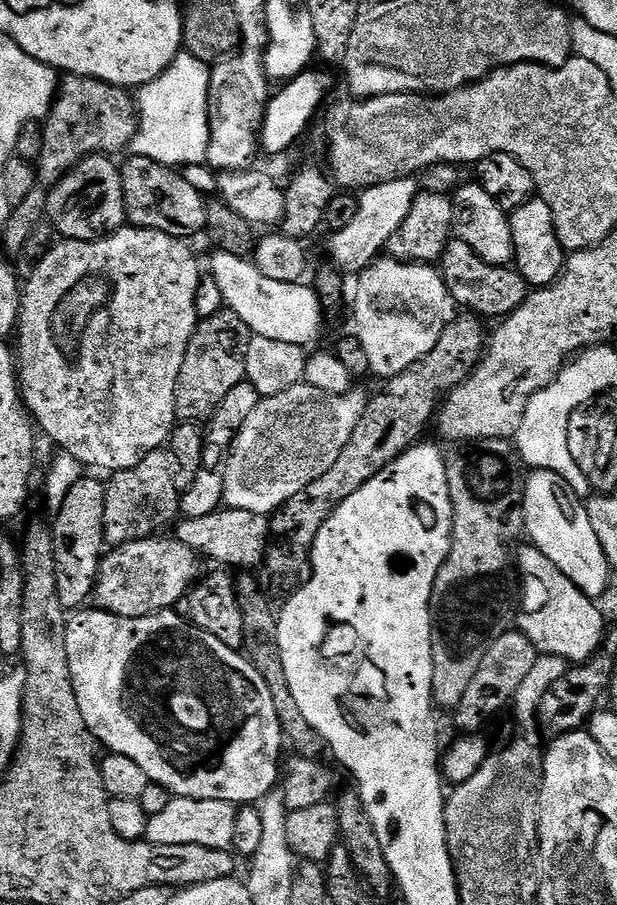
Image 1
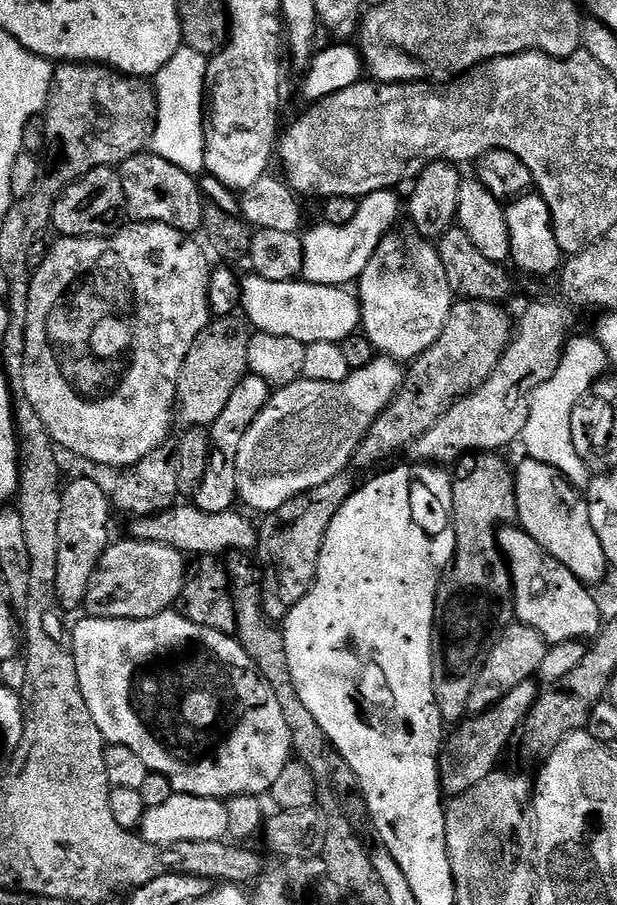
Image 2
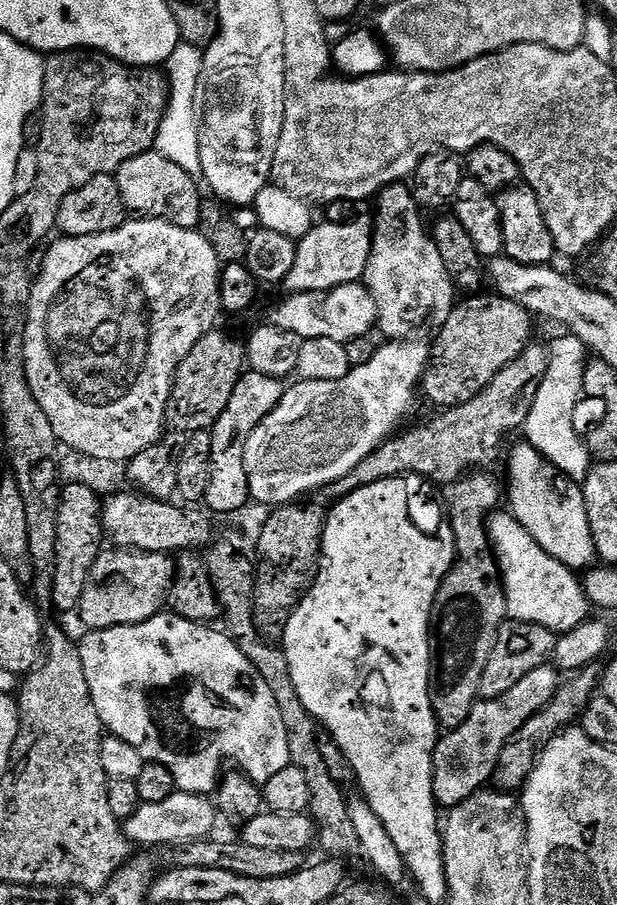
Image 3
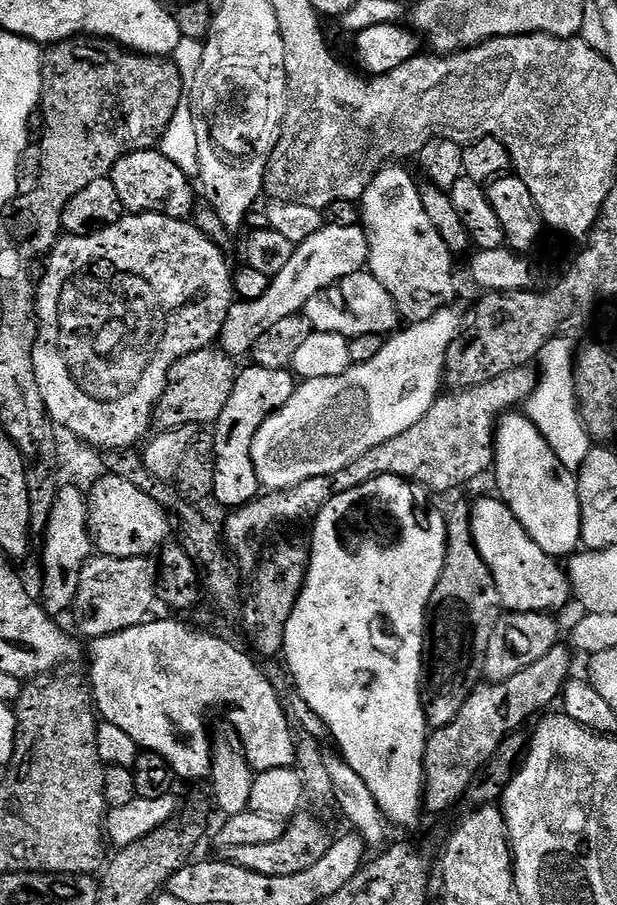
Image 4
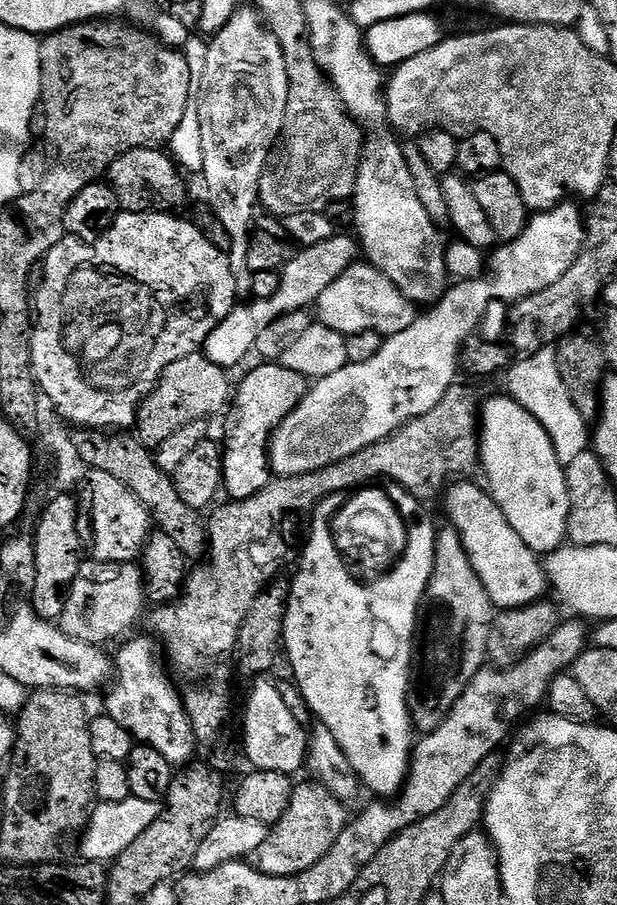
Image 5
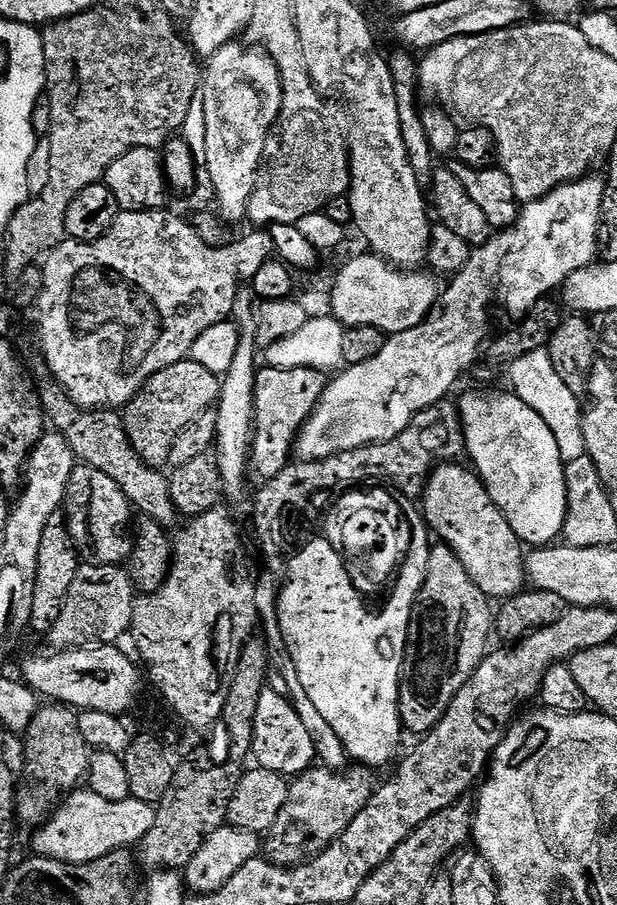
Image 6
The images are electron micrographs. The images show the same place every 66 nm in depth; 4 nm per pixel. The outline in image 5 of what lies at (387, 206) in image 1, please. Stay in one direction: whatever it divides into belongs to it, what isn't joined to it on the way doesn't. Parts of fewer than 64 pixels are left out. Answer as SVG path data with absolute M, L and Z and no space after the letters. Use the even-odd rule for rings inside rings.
M337 234L326 242L318 242L318 246L301 247L299 251L300 253L293 260L291 257L285 263L280 272L278 294L274 294L274 298L237 303L232 313L222 318L222 322L218 322L214 330L210 330L210 338L206 338L202 351L206 358L210 358L210 362L214 362L214 366L225 370L238 367L248 355L250 357L253 355L258 334L262 334L262 330L266 330L270 322L291 312L311 309L320 299L322 290L326 290L330 282L337 280L351 264L357 263L358 260L357 241L348 234Z

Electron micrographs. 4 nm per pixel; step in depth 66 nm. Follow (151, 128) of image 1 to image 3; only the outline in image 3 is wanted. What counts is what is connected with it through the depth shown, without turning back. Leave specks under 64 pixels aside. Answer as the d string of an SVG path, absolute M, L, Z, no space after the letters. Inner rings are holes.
M181 43L170 54L166 65L166 79L170 85L170 99L168 110L164 114L164 121L160 123L160 133L156 135L155 151L162 153L170 162L182 166L182 170L196 174L200 172L199 162L199 134L197 132L197 118L195 116L195 83L198 82L200 67L204 61L201 49L193 44Z

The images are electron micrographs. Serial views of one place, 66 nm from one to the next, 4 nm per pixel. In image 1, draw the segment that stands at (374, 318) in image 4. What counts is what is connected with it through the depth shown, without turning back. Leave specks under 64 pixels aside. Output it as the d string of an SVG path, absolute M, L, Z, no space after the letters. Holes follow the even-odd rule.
M219 250L213 253L210 274L222 290L225 305L238 314L242 322L246 322L253 336L274 338L274 342L290 342L301 346L309 346L319 338L325 309L315 287L308 285L307 288L304 282L274 282L274 278L266 278L266 274L262 274L262 270L251 259Z

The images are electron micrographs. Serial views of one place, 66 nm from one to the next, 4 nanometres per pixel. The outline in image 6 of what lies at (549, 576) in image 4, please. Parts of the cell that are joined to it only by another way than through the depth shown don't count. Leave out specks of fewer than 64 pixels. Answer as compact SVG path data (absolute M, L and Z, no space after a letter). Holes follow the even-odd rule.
M445 462L437 464L433 468L422 497L424 522L435 535L436 532L440 535L437 536L439 543L448 544L450 550L454 550L454 554L458 554L458 562L462 562L462 566L466 566L466 574L470 574L474 586L478 586L478 590L482 590L482 594L486 594L493 601L503 602L525 587L524 557L526 552L519 538L514 534L510 522L506 522L506 518L500 513L498 506L494 506L480 477L471 467L463 468L462 465L463 463L460 462Z

